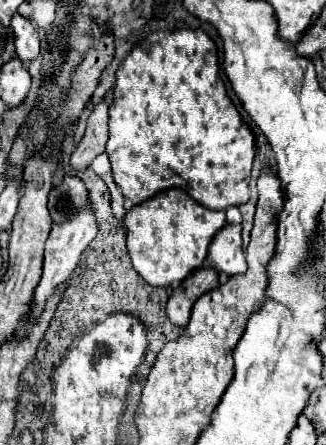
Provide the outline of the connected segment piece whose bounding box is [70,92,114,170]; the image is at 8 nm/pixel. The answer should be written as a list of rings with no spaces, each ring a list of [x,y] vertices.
[[[106,92],[106,96],[94,106],[86,124],[86,132],[70,156],[72,168],[84,170],[98,154],[104,152],[108,142],[108,108],[112,106],[112,102],[114,102],[114,94]]]

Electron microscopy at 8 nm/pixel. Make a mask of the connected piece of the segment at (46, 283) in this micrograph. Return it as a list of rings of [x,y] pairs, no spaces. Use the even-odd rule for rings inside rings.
[[[90,204],[78,208],[76,214],[70,220],[66,220],[62,224],[52,224],[50,236],[46,240],[46,250],[44,250],[44,272],[42,272],[42,280],[40,280],[40,284],[34,290],[34,308],[30,312],[32,318],[40,316],[42,308],[44,308],[44,302],[46,302],[48,296],[52,296],[54,288],[60,282],[66,282],[72,276],[72,272],[74,272],[74,268],[76,268],[82,252],[96,238],[96,232],[98,232],[98,222],[96,222],[96,216],[94,216],[94,208]]]

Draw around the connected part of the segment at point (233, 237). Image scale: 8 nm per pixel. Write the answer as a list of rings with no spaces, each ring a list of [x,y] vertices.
[[[226,224],[226,228],[222,228],[222,232],[218,232],[218,236],[214,236],[214,240],[208,248],[208,264],[214,270],[226,272],[228,276],[246,272],[240,232],[242,232],[242,226]]]

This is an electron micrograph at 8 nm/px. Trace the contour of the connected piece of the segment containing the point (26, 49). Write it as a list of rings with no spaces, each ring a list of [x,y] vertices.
[[[20,14],[12,16],[10,22],[14,30],[14,44],[16,44],[16,54],[24,64],[30,64],[38,54],[40,54],[40,36],[38,30],[32,26],[28,18],[22,18]]]

